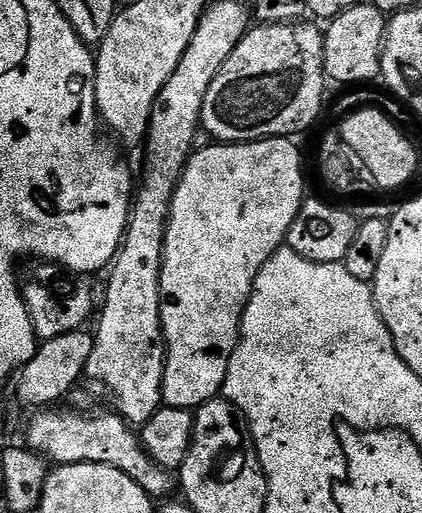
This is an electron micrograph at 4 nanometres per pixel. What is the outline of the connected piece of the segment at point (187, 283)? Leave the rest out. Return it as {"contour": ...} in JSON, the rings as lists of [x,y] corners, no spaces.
{"contour":[[[274,137],[259,139],[256,143],[213,145],[217,147],[205,147],[202,151],[200,148],[189,156],[189,162],[185,165],[185,171],[181,175],[171,201],[169,224],[165,230],[165,244],[161,258],[161,333],[165,349],[165,376],[161,398],[164,406],[196,409],[222,394],[227,377],[227,365],[231,361],[237,340],[241,338],[241,319],[245,315],[245,306],[249,303],[253,292],[255,277],[259,277],[259,269],[263,269],[267,260],[288,240],[291,225],[307,198],[305,175],[301,172],[301,151],[293,143],[296,142],[289,137]]]}

